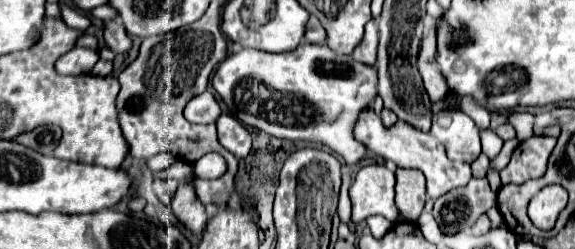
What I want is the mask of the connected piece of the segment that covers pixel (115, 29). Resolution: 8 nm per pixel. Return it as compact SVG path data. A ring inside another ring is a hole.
M104 21L104 39L106 39L106 45L116 53L126 53L132 47L128 33L116 21Z

